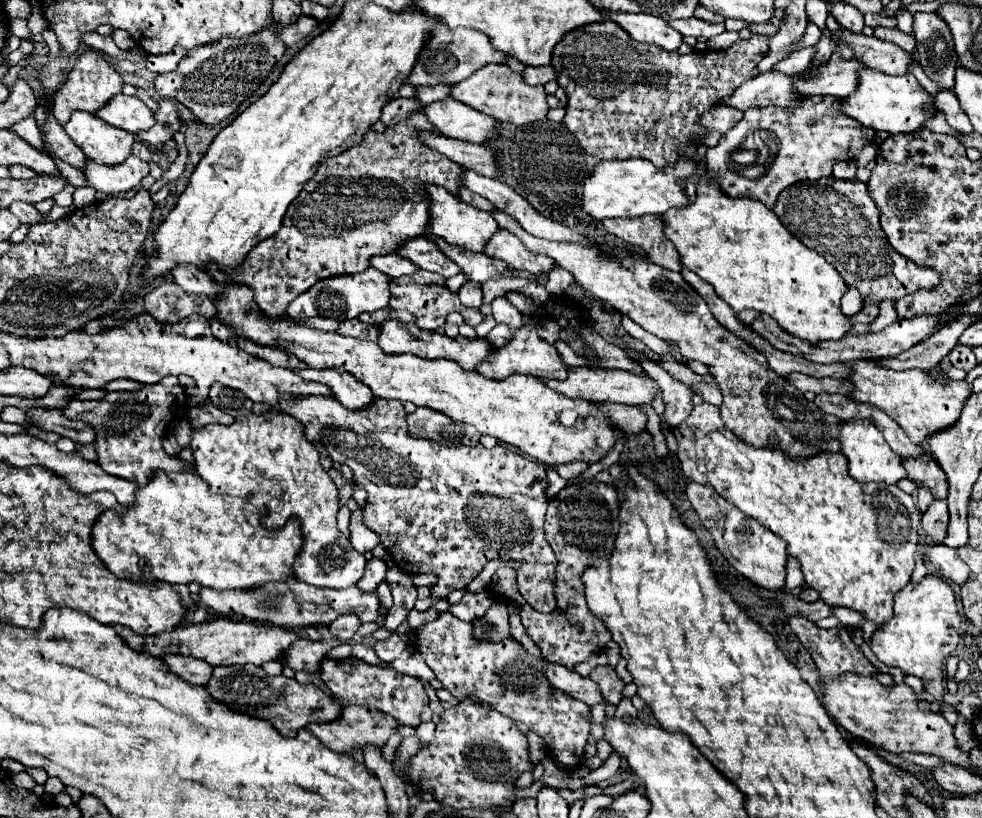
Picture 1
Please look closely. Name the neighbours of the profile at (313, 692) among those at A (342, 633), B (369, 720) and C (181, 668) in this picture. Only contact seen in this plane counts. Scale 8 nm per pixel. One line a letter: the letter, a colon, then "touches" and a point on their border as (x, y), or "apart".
A: apart
B: touches (326, 721)
C: touches (209, 676)

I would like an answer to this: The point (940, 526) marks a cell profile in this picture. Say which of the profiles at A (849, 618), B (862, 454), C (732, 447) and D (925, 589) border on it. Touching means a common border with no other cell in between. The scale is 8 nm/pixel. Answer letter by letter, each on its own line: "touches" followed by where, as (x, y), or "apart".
A: apart
B: apart
C: touches (919, 526)
D: apart

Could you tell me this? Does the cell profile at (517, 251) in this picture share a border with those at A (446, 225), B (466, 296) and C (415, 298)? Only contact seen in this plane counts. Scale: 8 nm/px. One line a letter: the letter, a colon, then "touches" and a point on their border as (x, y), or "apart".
A: touches (488, 239)
B: apart
C: apart

